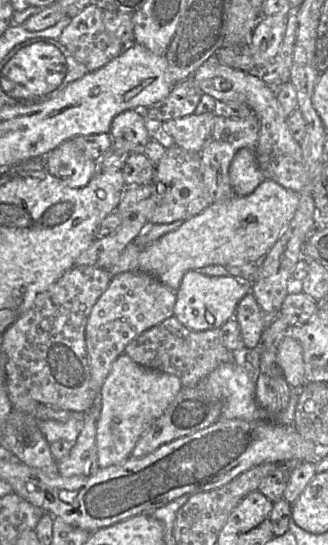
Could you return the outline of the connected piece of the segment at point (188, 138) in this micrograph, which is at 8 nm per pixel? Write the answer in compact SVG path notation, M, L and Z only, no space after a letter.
M215 112L192 114L163 122L163 126L174 139L176 146L200 154L214 126L216 116Z

